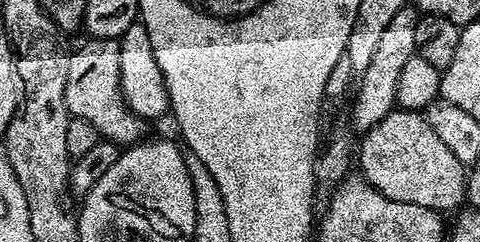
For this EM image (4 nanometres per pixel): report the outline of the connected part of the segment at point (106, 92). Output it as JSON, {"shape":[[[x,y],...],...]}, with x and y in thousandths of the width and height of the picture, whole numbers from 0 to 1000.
{"shape":[[[185,157],[160,211],[154,202],[140,264],[135,426],[150,483],[181,496],[217,583],[242,587],[260,612],[304,566],[304,508],[288,471],[273,467],[260,426],[252,376],[250,227],[252,182],[242,157]]]}

